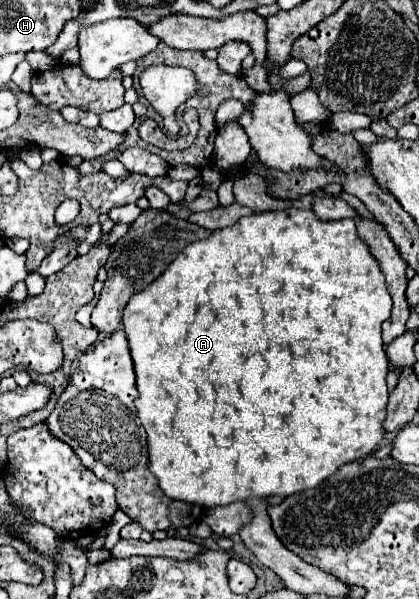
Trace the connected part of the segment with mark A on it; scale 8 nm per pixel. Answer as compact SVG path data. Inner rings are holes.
M296 207L262 211L240 217L234 225L222 227L206 239L186 245L156 281L130 297L122 315L122 329L128 339L136 387L140 393L136 399L138 419L148 435L150 471L158 477L160 489L172 499L190 501L204 507L228 505L234 501L244 501L252 495L288 497L322 483L344 463L370 455L384 437L382 423L386 419L388 401L388 357L382 343L382 323L390 317L390 309L392 297L384 285L384 273L378 261L370 255L370 249L358 237L356 223L352 219L320 221L312 209Z

